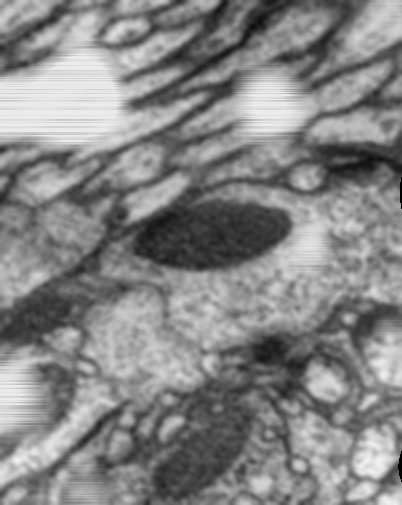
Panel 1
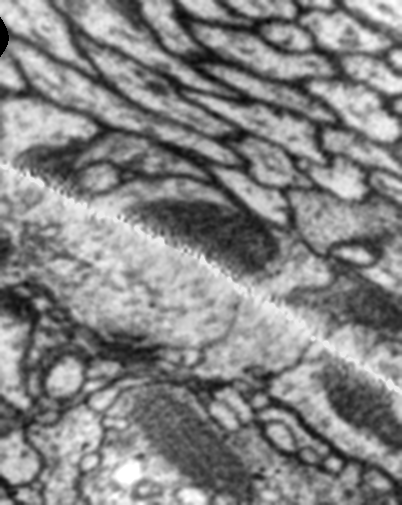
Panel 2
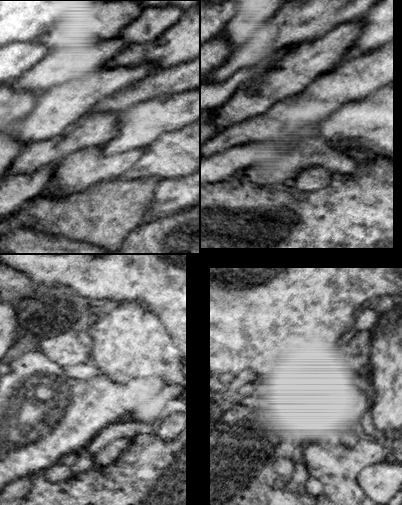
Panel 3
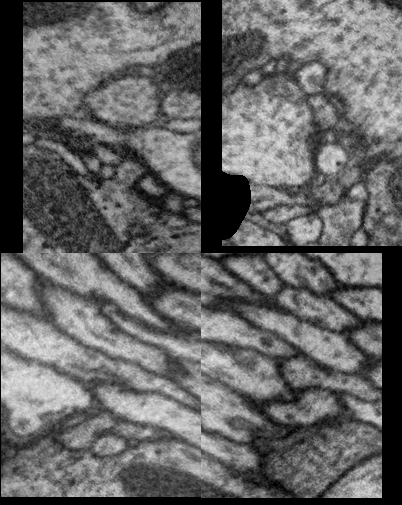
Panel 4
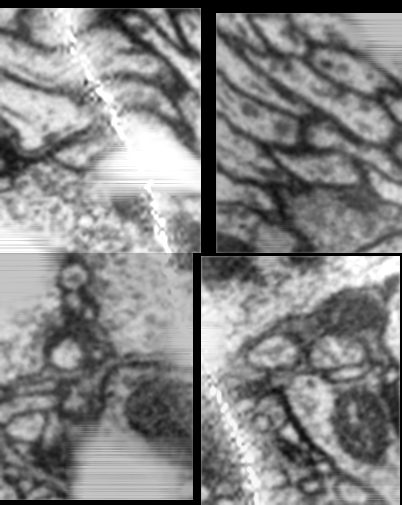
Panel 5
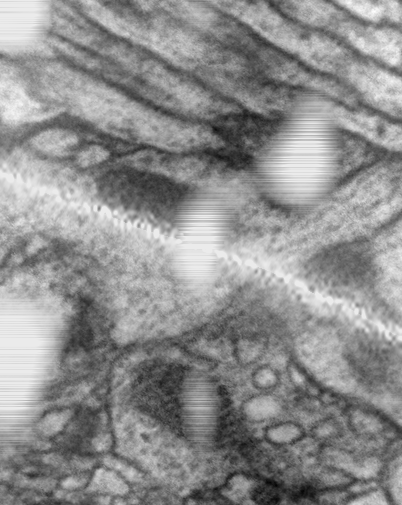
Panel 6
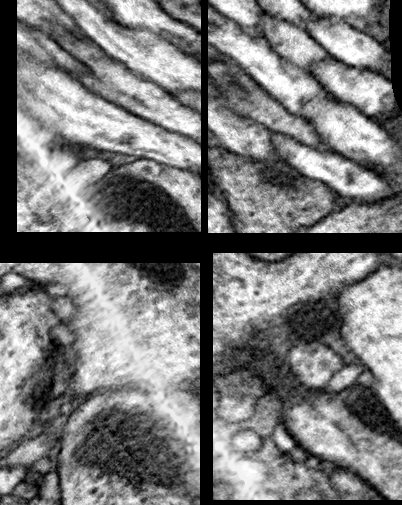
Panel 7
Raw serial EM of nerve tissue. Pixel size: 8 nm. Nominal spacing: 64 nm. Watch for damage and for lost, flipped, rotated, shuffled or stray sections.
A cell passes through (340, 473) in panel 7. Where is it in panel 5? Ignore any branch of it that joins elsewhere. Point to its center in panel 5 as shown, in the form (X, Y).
(356, 496)

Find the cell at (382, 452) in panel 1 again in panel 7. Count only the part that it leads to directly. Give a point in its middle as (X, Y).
(2, 480)

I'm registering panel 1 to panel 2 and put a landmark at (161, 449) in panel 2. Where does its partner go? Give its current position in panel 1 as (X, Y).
(230, 463)

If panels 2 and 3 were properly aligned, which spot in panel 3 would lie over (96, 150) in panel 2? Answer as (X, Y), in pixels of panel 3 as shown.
(316, 151)

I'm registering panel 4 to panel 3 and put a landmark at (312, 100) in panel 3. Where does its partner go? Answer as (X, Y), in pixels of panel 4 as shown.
(100, 369)

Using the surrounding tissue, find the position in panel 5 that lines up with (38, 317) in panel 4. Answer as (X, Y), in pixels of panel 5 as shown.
(40, 49)

